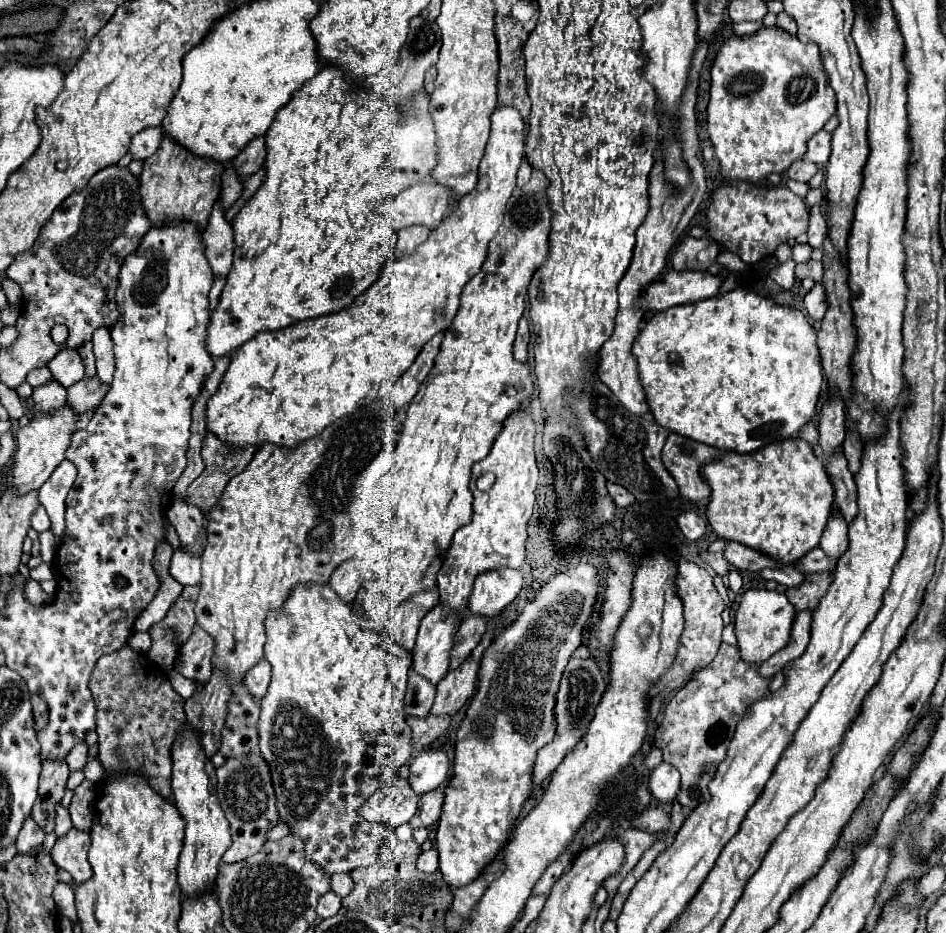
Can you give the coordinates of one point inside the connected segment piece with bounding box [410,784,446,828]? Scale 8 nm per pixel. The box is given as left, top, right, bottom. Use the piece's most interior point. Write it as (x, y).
(430, 808)

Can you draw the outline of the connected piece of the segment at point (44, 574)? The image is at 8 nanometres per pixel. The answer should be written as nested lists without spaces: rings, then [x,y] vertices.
[[[42,563],[39,566],[33,568],[29,573],[29,577],[38,582],[50,580],[54,578],[54,570],[50,563]]]

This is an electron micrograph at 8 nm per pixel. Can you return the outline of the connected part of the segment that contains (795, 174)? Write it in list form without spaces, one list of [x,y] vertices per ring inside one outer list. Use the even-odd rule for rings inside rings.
[[[798,160],[788,168],[788,176],[792,180],[800,180],[800,182],[810,182],[810,178],[818,172],[818,166],[814,162],[808,160]]]

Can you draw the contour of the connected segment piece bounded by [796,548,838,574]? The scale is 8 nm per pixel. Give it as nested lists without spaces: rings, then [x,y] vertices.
[[[816,548],[816,550],[812,550],[810,554],[806,554],[796,566],[800,568],[800,570],[804,570],[804,572],[824,572],[824,570],[834,570],[834,566],[836,566],[836,558],[830,558],[830,556],[826,556],[826,552],[822,550],[822,548]]]

